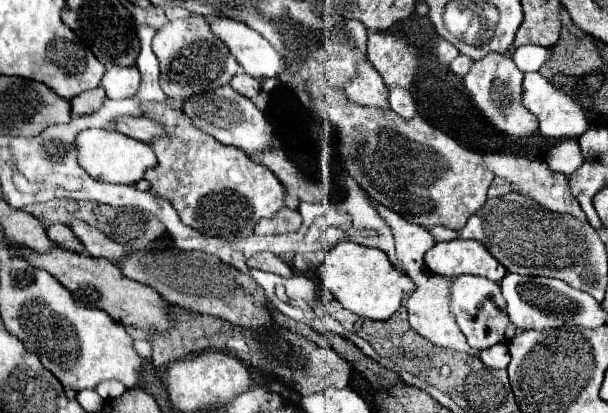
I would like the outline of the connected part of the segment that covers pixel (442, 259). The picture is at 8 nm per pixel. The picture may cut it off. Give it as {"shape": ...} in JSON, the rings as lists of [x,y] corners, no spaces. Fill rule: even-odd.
{"shape":[[[445,241],[433,245],[425,253],[427,267],[443,277],[481,275],[491,281],[501,281],[507,269],[479,241]]]}

